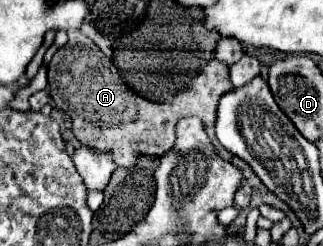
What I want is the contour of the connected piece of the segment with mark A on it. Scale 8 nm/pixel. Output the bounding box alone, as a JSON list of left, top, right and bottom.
[48,46,232,166]

